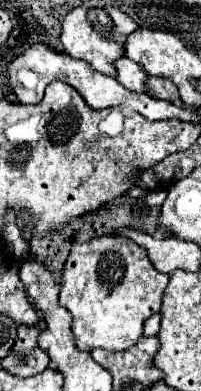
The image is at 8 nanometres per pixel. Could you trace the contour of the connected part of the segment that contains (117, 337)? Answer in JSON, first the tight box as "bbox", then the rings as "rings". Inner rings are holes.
{"bbox":[59,235,169,351],"rings":[[[103,235],[85,243],[75,243],[63,269],[59,303],[73,315],[71,331],[75,335],[77,349],[91,351],[95,347],[107,351],[125,351],[143,337],[143,321],[161,311],[163,295],[169,283],[169,275],[155,271],[145,249],[127,237]]]}

